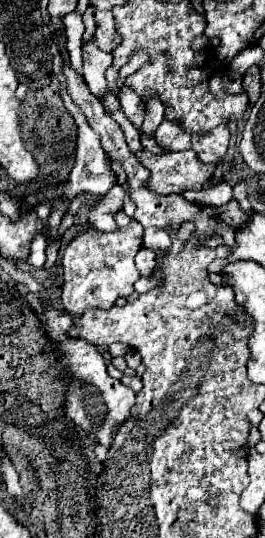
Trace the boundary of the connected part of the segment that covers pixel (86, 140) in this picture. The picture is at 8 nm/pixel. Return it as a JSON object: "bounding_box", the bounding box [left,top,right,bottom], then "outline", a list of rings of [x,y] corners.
{"bounding_box":[52,45,116,197],"outline":[[[56,45],[52,47],[52,55],[54,55],[54,73],[58,75],[58,79],[60,79],[60,83],[62,83],[60,91],[62,91],[64,105],[66,105],[66,109],[74,115],[76,125],[78,125],[78,153],[76,153],[76,167],[74,167],[72,173],[70,173],[70,183],[68,183],[68,187],[64,189],[64,195],[66,195],[66,197],[72,197],[72,195],[78,195],[78,193],[82,193],[82,191],[100,191],[100,195],[106,195],[106,191],[110,191],[110,189],[116,185],[116,173],[114,173],[114,169],[112,169],[112,163],[108,161],[108,157],[104,155],[104,151],[102,151],[102,147],[100,147],[100,137],[88,127],[88,123],[86,123],[82,111],[72,103],[70,95],[66,93],[66,83],[64,83],[62,65],[60,65],[60,51],[58,51]]]}

